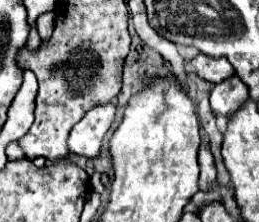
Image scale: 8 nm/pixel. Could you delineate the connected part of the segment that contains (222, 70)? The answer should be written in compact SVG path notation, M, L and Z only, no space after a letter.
M197 55L189 61L189 67L193 67L195 75L209 81L209 83L219 83L227 77L231 77L235 73L235 69L231 67L231 63L227 59L213 59L213 57L207 57L207 55Z

